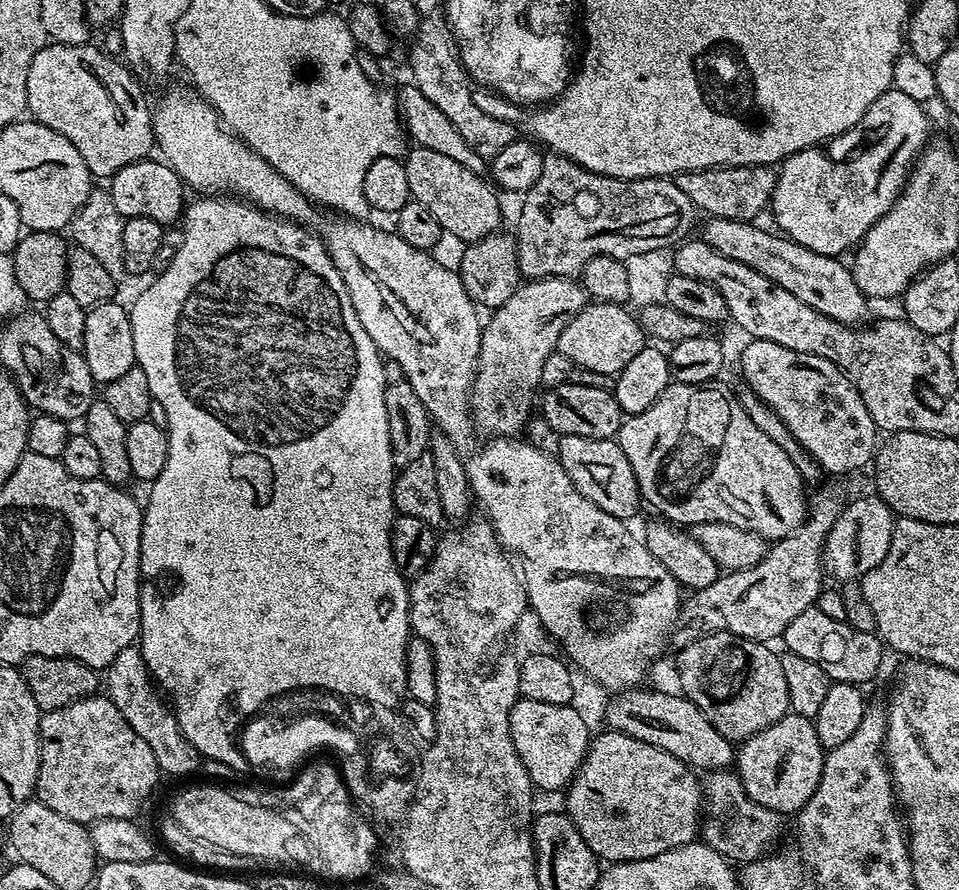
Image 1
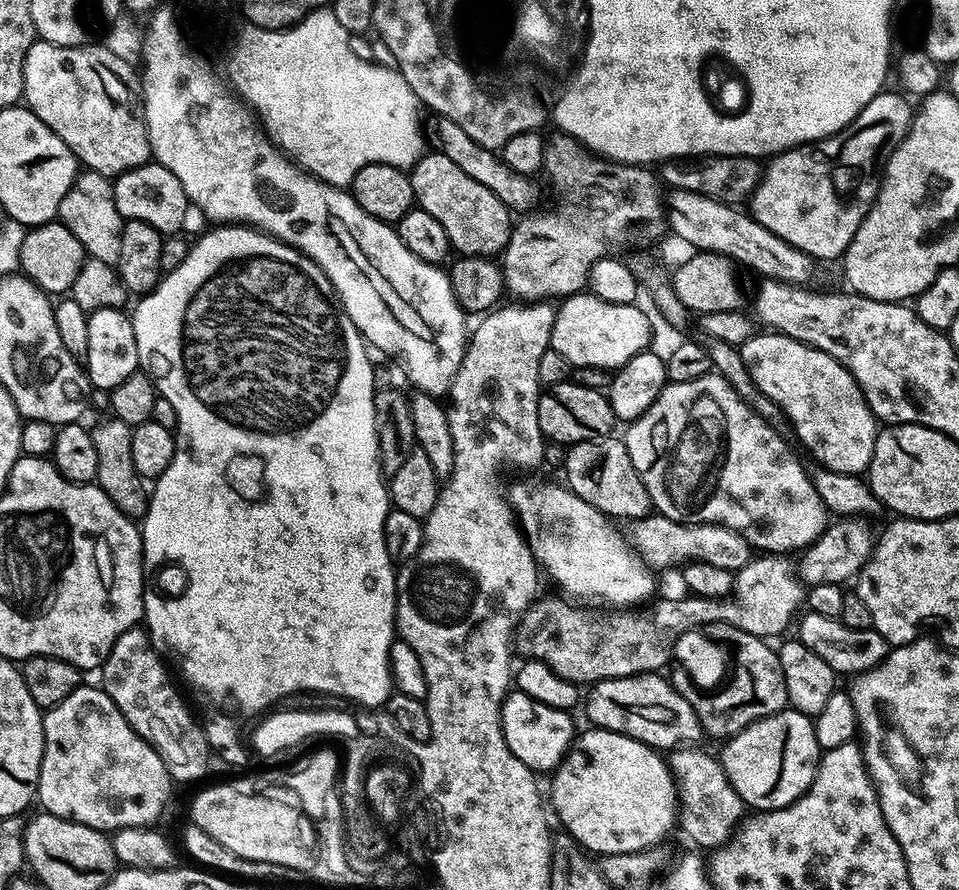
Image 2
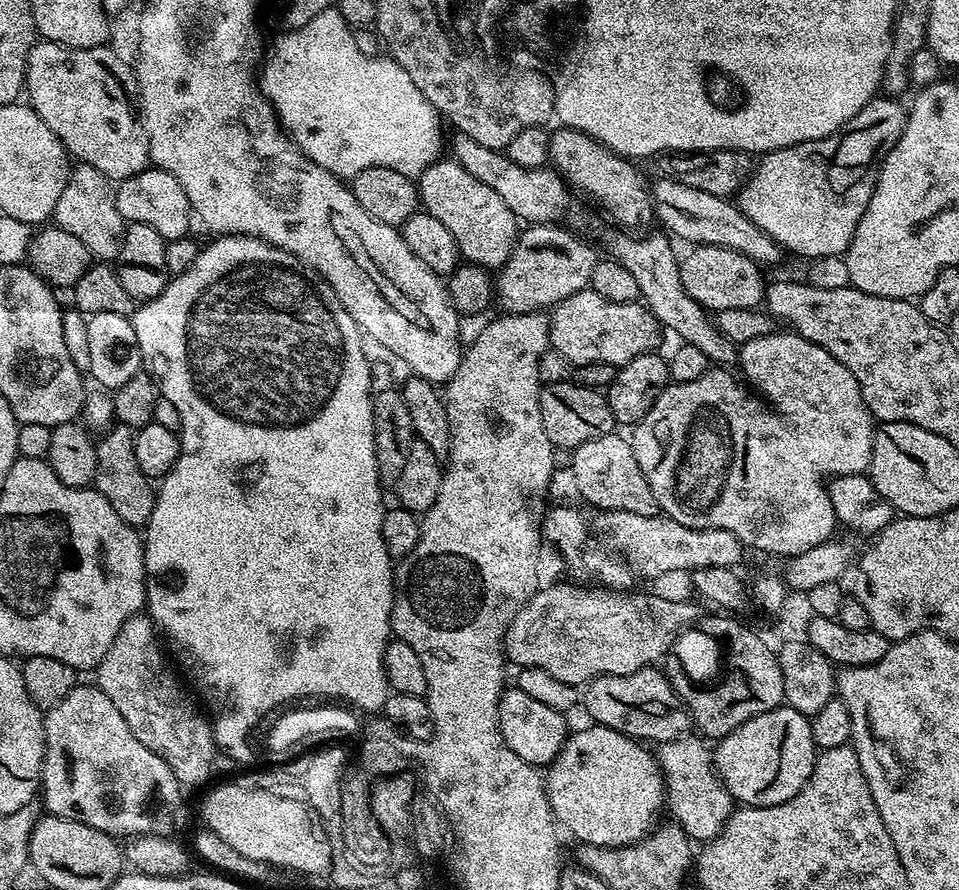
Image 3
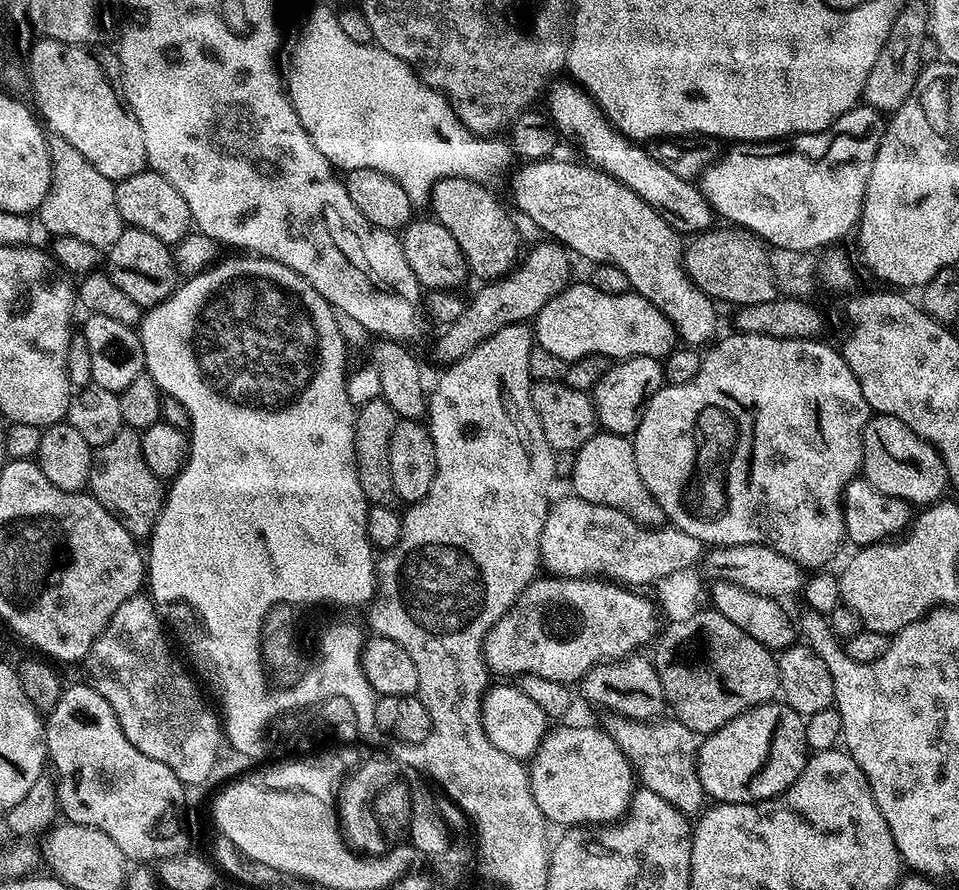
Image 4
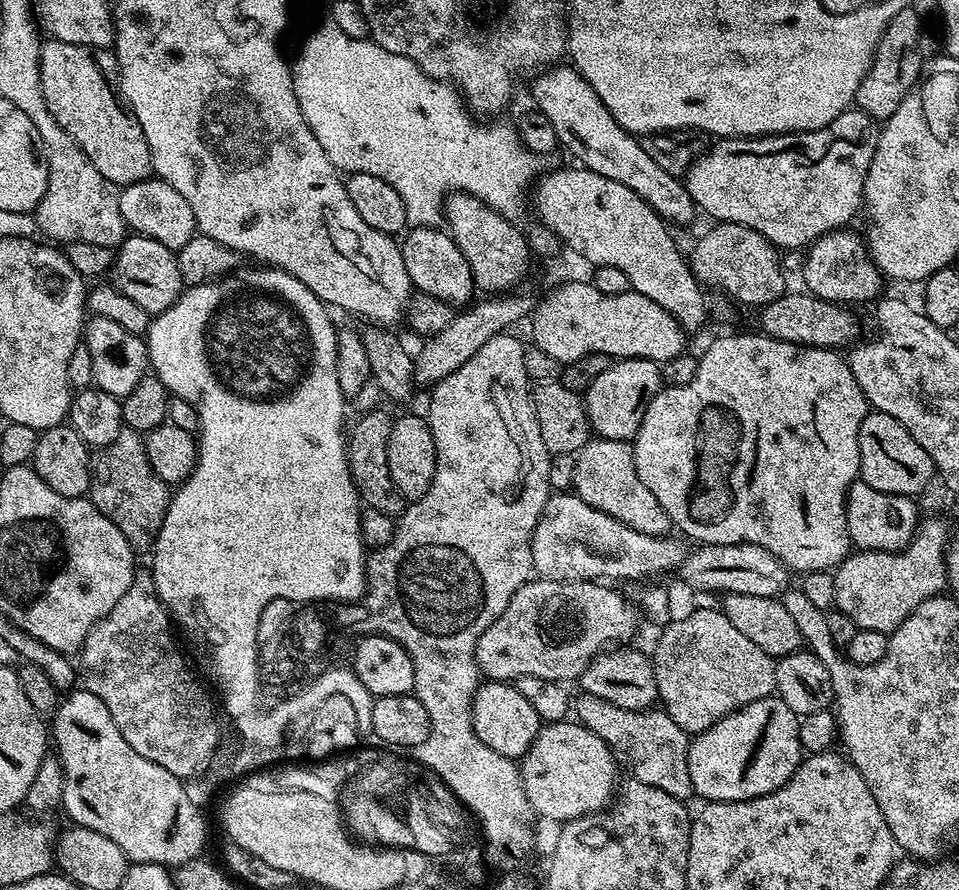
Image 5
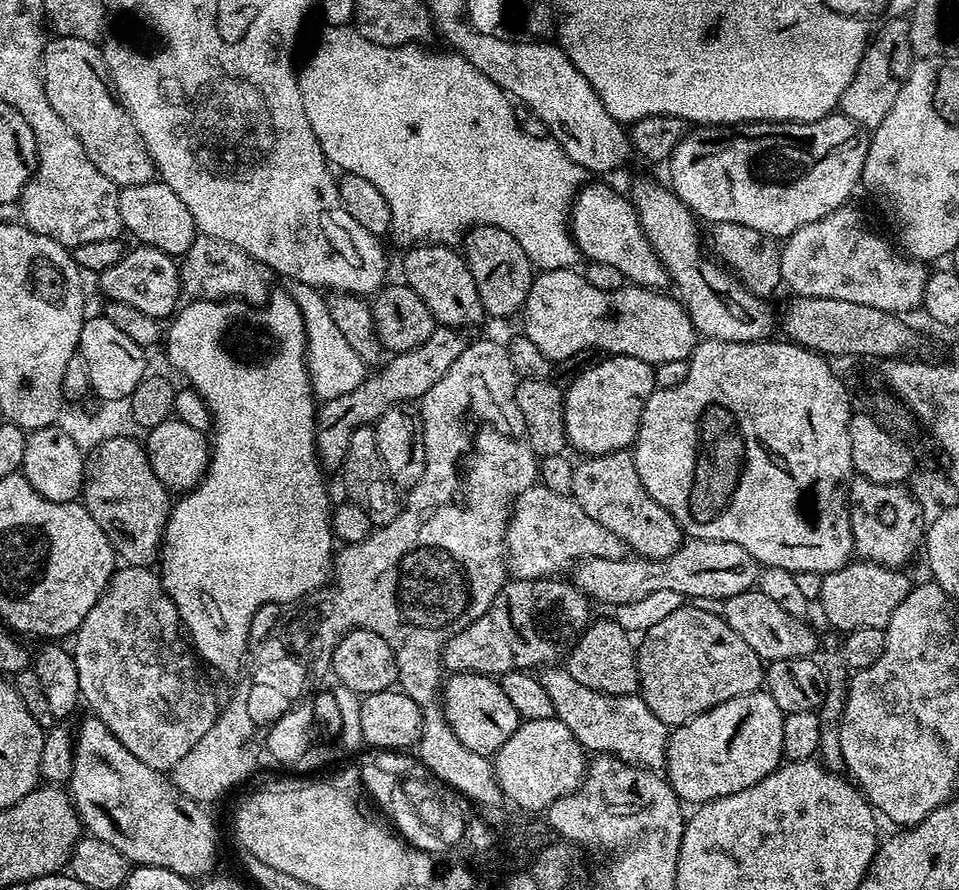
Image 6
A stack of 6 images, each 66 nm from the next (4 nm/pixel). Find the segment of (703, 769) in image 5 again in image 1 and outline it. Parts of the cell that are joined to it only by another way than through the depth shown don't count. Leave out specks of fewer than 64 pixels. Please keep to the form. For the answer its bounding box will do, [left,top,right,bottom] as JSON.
[734,714,826,814]

